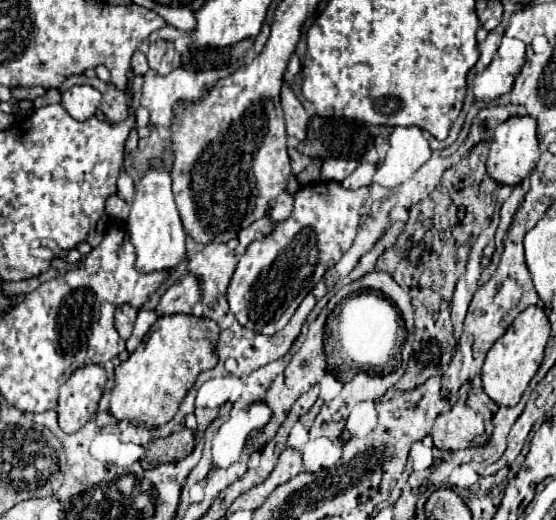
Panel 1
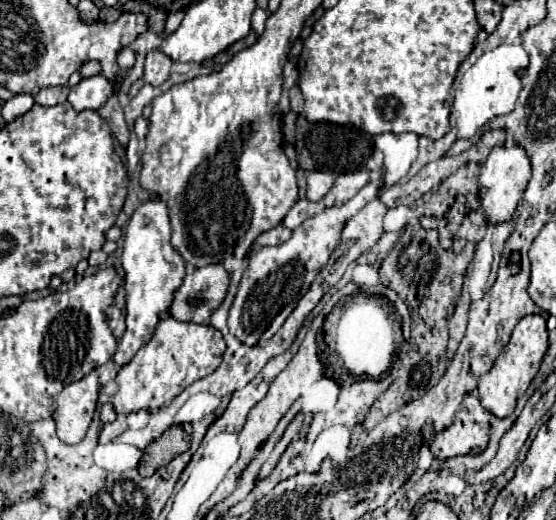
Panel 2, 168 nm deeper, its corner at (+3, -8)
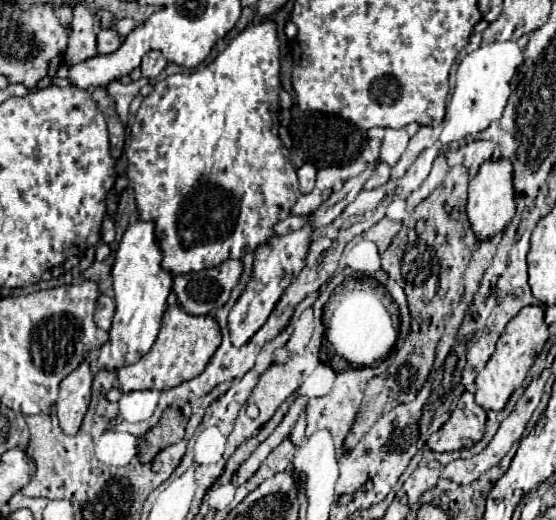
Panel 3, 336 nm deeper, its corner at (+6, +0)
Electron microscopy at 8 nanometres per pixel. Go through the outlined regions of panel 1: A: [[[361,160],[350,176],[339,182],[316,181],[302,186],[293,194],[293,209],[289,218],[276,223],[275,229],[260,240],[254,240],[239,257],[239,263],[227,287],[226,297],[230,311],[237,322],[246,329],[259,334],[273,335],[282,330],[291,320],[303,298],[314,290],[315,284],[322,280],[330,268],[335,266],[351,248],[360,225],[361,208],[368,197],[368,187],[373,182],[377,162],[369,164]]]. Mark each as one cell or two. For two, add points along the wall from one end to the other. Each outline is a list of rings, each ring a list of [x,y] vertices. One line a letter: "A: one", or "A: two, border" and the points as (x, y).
A: two, border (342, 183), (345, 188), (350, 189), (362, 186), (367, 187)

